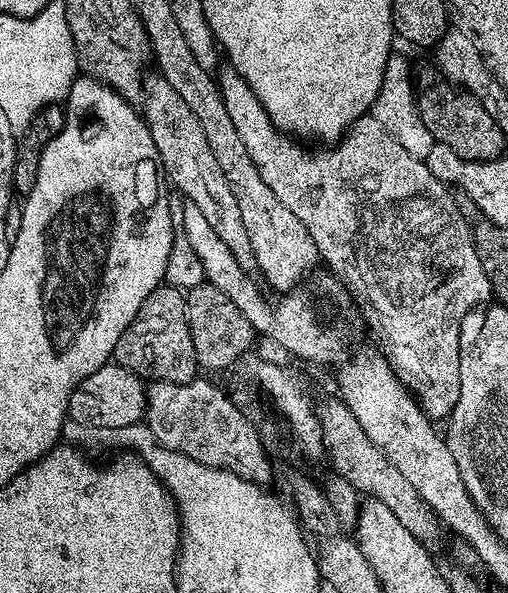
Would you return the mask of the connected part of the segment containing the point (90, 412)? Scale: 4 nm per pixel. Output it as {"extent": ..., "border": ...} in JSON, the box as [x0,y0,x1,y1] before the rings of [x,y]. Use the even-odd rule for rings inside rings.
{"extent":[69,360,147,430],"border":[[[111,360],[96,368],[72,392],[70,397],[69,421],[79,422],[85,428],[115,430],[125,426],[137,426],[147,413],[147,383],[133,374],[127,366],[120,366]]]}

